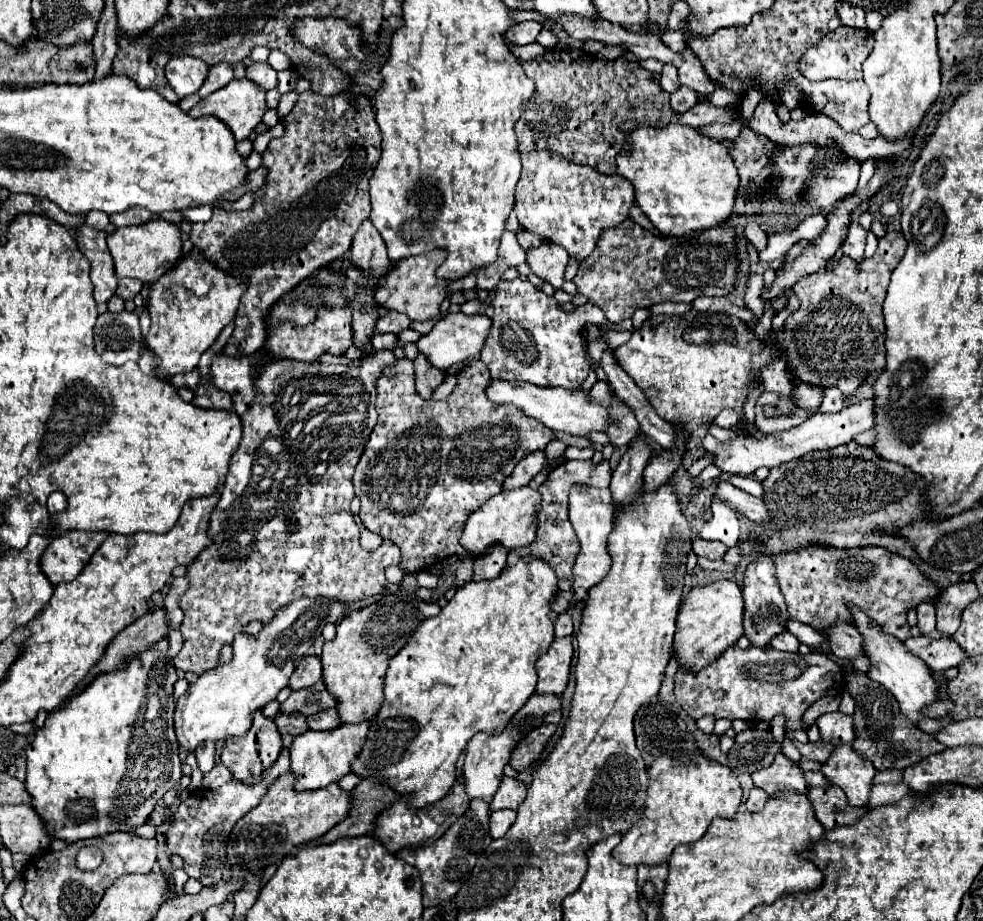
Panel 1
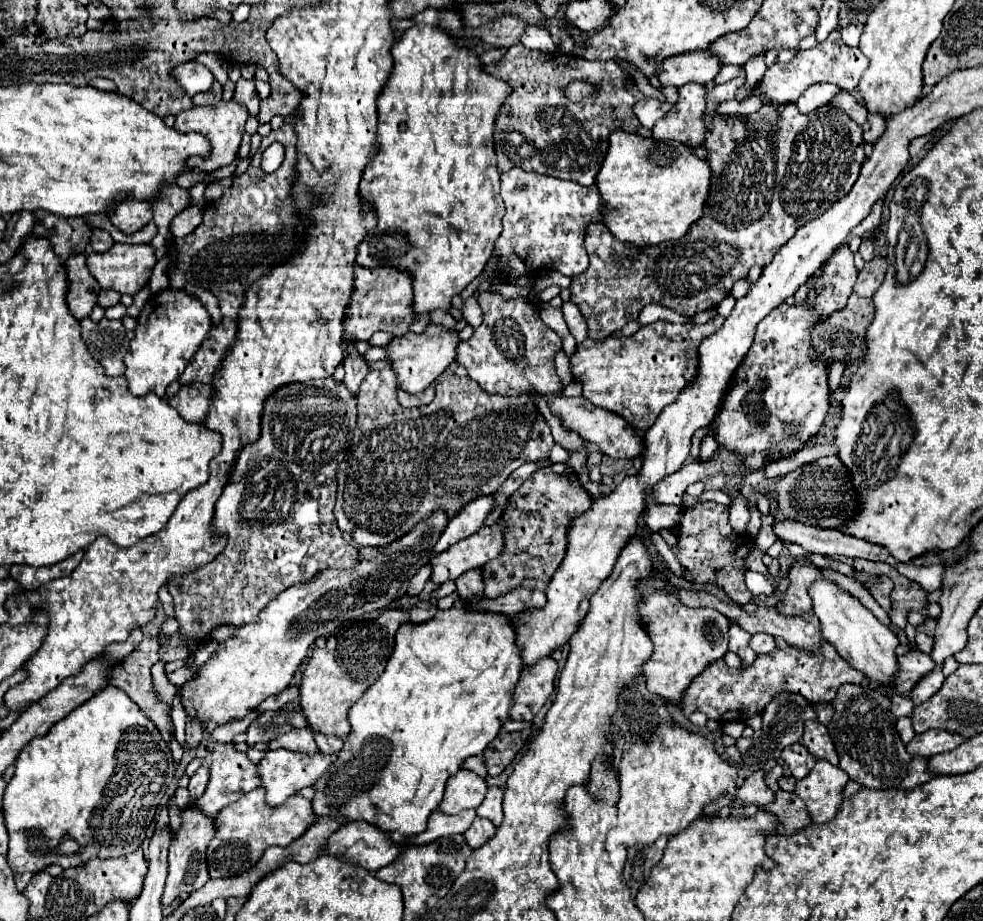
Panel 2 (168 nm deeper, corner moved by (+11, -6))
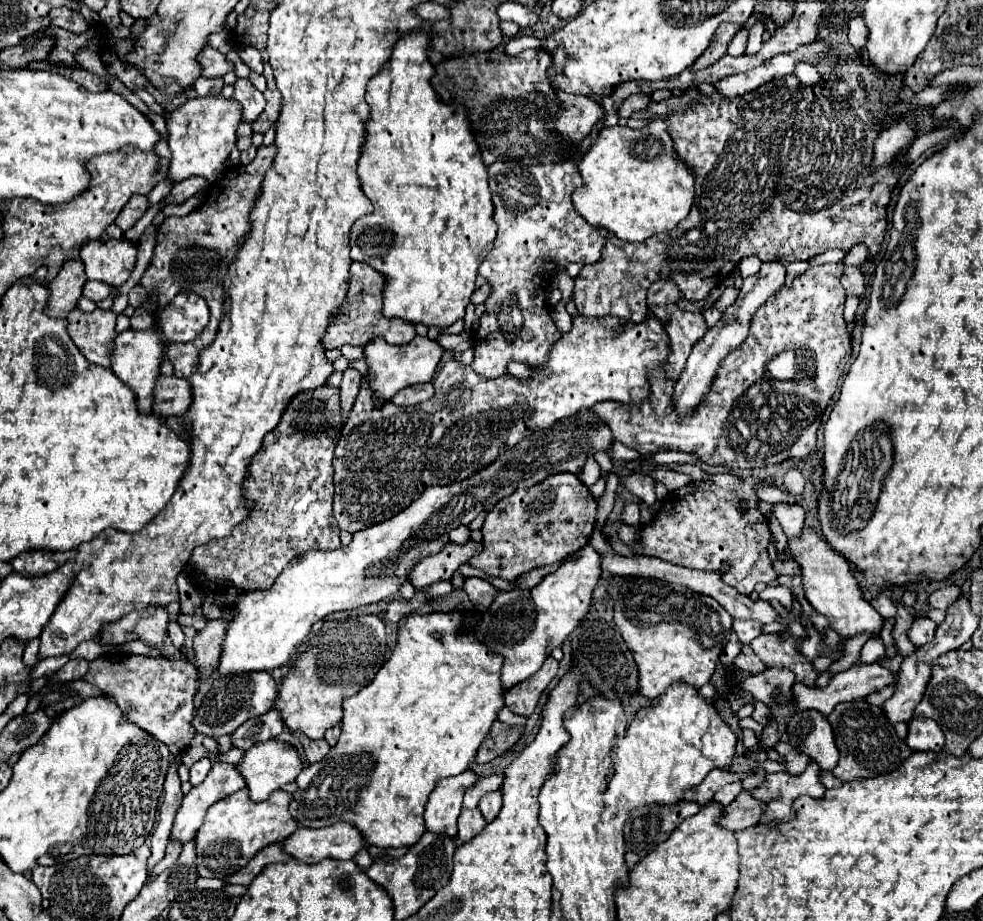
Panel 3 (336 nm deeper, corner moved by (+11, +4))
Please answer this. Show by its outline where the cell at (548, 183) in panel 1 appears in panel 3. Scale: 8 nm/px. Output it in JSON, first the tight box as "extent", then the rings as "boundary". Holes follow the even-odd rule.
{"extent":[472,161,604,379],"boundary":[[[496,161],[488,167],[488,185],[492,193],[494,205],[494,221],[498,225],[498,235],[492,251],[480,265],[480,275],[492,285],[492,293],[486,299],[486,313],[480,319],[480,329],[474,335],[474,353],[476,359],[472,369],[478,375],[488,379],[502,377],[506,373],[506,365],[510,361],[528,363],[532,367],[540,367],[548,359],[548,351],[554,341],[562,337],[556,329],[548,305],[546,305],[546,289],[550,285],[552,271],[558,267],[566,267],[568,263],[596,263],[604,249],[604,235],[590,227],[572,207],[570,197],[574,187],[582,185],[580,173],[572,161],[564,161],[558,165],[528,165],[522,167],[514,161]]]}

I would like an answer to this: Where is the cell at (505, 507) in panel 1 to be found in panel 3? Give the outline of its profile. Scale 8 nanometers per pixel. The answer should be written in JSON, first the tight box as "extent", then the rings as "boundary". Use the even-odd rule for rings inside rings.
{"extent":[408,541,482,591],"boundary":[[[468,541],[464,545],[446,543],[440,553],[430,555],[430,557],[422,559],[418,565],[414,565],[414,569],[410,571],[408,581],[418,591],[426,589],[432,583],[448,581],[460,565],[468,563],[468,559],[472,555],[478,555],[480,551],[482,551],[482,543],[474,543],[474,541]]]}

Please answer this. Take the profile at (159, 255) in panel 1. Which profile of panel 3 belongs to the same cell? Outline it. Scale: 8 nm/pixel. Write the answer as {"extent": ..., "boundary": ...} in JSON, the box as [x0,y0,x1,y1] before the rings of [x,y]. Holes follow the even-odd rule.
{"extent":[80,239,136,287],"boundary":[[[128,239],[90,241],[80,247],[80,259],[84,257],[86,277],[114,287],[124,285],[130,277],[136,263],[136,253],[136,245]]]}

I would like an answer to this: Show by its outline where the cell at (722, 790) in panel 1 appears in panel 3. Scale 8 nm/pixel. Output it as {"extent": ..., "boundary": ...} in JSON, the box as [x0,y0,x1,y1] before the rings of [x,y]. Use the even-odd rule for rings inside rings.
{"extent":[604,681,738,813],"boundary":[[[676,681],[666,693],[662,693],[662,697],[646,705],[646,709],[640,709],[634,721],[628,725],[626,735],[618,743],[616,751],[612,753],[614,777],[608,783],[604,799],[614,813],[618,813],[620,809],[632,811],[632,809],[652,805],[652,803],[676,805],[682,793],[702,783],[702,779],[712,769],[728,767],[732,763],[736,739],[738,739],[736,733],[730,729],[728,723],[724,723],[718,709],[714,707],[714,701],[700,697],[698,689],[694,689],[692,685],[686,685],[684,681]]]}

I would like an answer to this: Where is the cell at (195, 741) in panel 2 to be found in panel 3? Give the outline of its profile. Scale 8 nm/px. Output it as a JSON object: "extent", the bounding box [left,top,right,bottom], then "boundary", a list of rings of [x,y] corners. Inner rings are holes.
{"extent":[194,617,228,681],"boundary":[[[224,617],[208,621],[208,625],[194,637],[194,659],[198,665],[200,681],[212,679],[212,665],[218,663],[222,653],[222,641],[228,629],[228,621]]]}

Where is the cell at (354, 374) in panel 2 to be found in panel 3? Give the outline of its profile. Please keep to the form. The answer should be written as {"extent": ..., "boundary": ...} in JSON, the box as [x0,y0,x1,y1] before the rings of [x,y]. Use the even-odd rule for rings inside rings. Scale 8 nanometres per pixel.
{"extent":[340,369,360,417],"boundary":[[[346,369],[344,371],[344,379],[340,385],[340,405],[342,405],[342,415],[346,417],[348,411],[352,409],[356,395],[360,391],[360,373],[356,369]]]}

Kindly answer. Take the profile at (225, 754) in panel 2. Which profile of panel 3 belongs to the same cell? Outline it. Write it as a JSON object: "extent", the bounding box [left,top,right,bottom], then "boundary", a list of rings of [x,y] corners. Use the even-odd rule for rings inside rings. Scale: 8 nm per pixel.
{"extent":[170,763,244,845],"boundary":[[[214,763],[208,777],[198,787],[192,787],[188,795],[184,795],[172,825],[170,841],[178,841],[180,845],[192,841],[196,837],[196,831],[204,823],[206,811],[222,797],[244,789],[244,785],[244,777],[234,765]]]}

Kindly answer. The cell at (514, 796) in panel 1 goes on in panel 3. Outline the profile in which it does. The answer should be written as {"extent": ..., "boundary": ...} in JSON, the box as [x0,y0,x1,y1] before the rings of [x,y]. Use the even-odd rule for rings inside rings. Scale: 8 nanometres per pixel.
{"extent":[478,791,502,823],"boundary":[[[492,791],[492,793],[484,795],[484,797],[480,799],[478,809],[482,811],[486,823],[490,823],[490,821],[500,813],[500,809],[502,809],[502,793],[500,793],[500,791]]]}

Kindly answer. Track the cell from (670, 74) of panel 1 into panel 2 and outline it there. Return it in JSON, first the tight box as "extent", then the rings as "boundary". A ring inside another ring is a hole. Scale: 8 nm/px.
{"extent":[634,97,670,129],"boundary":[[[646,97],[646,99],[642,99],[642,101],[638,101],[636,105],[634,105],[634,113],[636,113],[636,117],[640,119],[640,123],[642,123],[642,127],[646,127],[646,129],[652,129],[654,127],[654,123],[658,121],[658,119],[662,119],[668,111],[670,111],[670,103],[668,101],[660,101],[660,99],[650,99],[650,97]]]}

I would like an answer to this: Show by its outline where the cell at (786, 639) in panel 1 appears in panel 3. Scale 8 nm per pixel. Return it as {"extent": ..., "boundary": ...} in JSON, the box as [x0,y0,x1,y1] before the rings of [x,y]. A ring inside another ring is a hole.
{"extent":[732,621,762,645],"boundary":[[[734,621],[732,623],[732,631],[736,633],[738,641],[746,643],[746,645],[760,635],[760,627],[762,627],[762,623],[758,623],[758,621]]]}

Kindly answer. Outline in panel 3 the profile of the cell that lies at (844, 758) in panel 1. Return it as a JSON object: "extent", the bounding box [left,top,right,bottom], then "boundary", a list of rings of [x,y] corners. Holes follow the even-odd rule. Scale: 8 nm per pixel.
{"extent":[752,763,826,825],"boundary":[[[810,763],[808,769],[792,777],[788,773],[766,773],[766,779],[760,787],[752,789],[752,797],[766,803],[766,813],[762,813],[760,823],[762,825],[778,825],[780,821],[786,821],[792,815],[792,803],[800,795],[808,795],[812,799],[820,799],[826,791],[826,787],[818,779],[820,767],[816,763]]]}

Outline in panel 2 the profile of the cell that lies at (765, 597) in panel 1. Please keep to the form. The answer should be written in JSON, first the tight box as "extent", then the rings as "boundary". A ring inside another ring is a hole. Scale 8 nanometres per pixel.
{"extent":[728,623,756,667],"boundary":[[[732,623],[730,631],[728,631],[728,637],[730,637],[730,651],[734,651],[734,653],[738,653],[742,657],[744,667],[750,665],[756,659],[756,653],[748,645],[748,641],[752,639],[752,635],[746,633],[746,631],[742,631],[742,627],[738,627],[738,623]]]}

